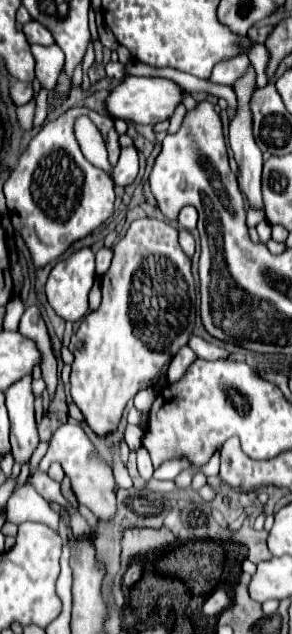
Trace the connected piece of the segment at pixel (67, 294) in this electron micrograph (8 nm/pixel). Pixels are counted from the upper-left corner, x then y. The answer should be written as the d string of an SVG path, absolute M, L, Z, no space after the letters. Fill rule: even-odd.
M83 247L75 253L71 253L67 259L61 259L49 273L45 291L47 291L47 299L51 303L51 307L55 309L55 313L59 317L63 317L65 321L79 321L81 317L85 317L85 313L89 311L89 303L87 303L87 293L93 287L95 281L95 253L89 247Z

